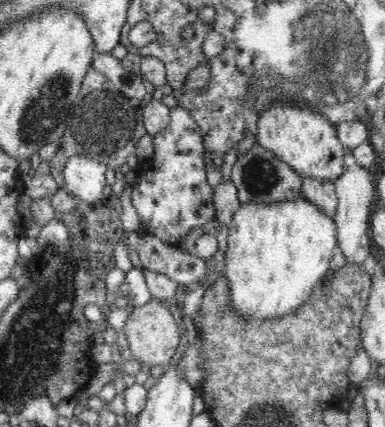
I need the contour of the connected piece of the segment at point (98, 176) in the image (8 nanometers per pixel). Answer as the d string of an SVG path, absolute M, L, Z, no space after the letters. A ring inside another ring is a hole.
M88 156L72 157L63 170L64 187L76 200L97 204L103 197L107 165Z

